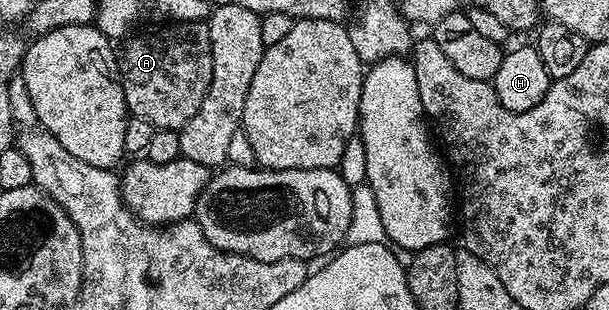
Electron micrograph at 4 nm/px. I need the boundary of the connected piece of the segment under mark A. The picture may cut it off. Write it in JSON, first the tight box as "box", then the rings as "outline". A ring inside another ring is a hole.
{"box":[117,22,213,132],"outline":[[[168,22],[132,34],[122,40],[117,58],[128,112],[141,117],[141,121],[149,121],[155,130],[179,132],[197,114],[197,109],[201,109],[213,73],[213,53],[206,22]]]}

